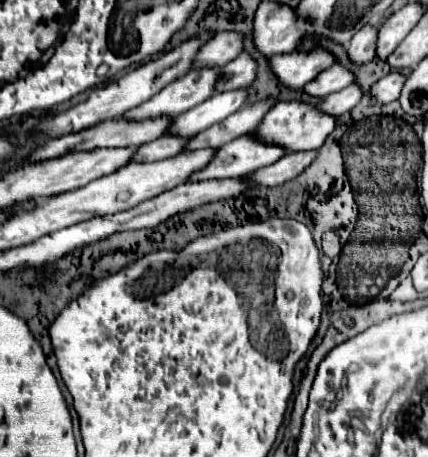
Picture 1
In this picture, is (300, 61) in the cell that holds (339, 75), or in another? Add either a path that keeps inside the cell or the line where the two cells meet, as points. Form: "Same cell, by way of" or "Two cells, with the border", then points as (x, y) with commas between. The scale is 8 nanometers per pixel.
Two cells, with the border (302, 89), (307, 82), (316, 78), (323, 70), (333, 66), (336, 62)

